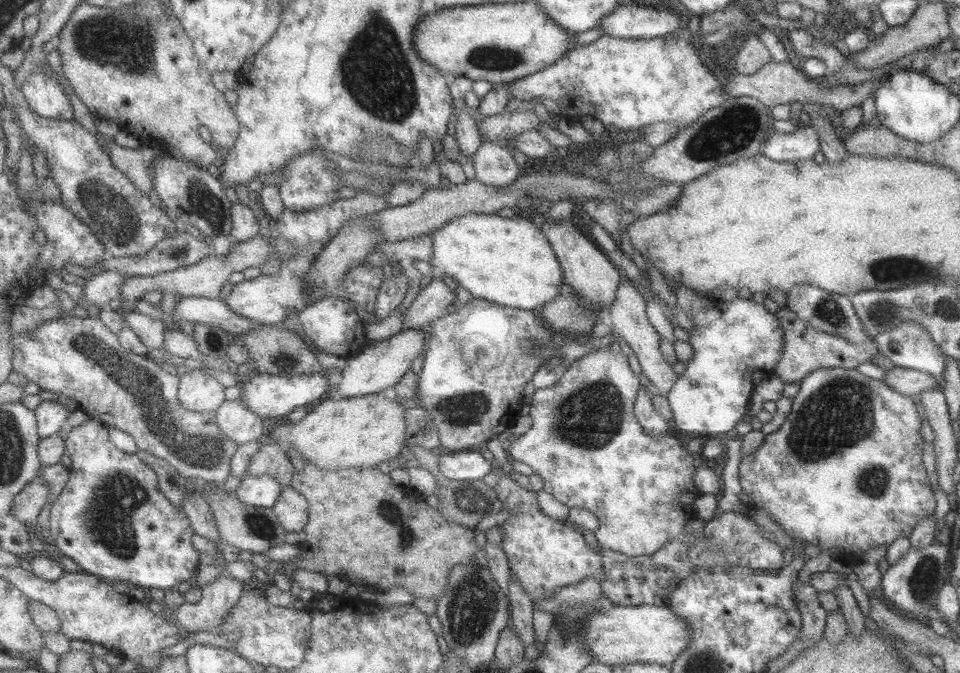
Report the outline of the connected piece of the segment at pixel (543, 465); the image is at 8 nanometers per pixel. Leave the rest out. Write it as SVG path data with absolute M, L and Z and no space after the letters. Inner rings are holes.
M609 347L588 350L583 357L575 360L570 365L569 369L562 375L558 383L554 383L547 388L538 389L537 392L535 392L533 404L529 405L532 425L524 435L521 435L514 440L509 447L509 459L524 462L532 467L533 473L538 474L540 478L544 480L543 489L547 493L550 493L556 500L565 504L570 509L573 507L583 507L595 515L598 525L594 533L600 548L609 548L609 550L620 552L628 558L641 554L643 556L649 556L657 551L660 546L671 540L677 540L684 543L687 548L692 547L697 543L707 542L703 527L693 534L687 534L685 530L683 530L683 524L687 522L687 520L693 520L698 517L694 512L693 504L696 496L701 492L697 490L697 487L693 485L693 481L691 480L692 474L695 472L697 466L693 464L691 453L681 447L677 438L674 438L672 434L668 432L665 439L656 440L645 433L642 426L639 426L633 410L633 401L635 401L639 386L639 378L631 369L629 369L627 357L625 357L621 351L614 353L613 351L609 351Z

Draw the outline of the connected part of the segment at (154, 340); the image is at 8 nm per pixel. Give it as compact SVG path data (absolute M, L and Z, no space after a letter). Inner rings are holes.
M133 310L125 316L125 324L133 328L139 339L155 354L165 347L165 336L169 330L165 321L153 319Z

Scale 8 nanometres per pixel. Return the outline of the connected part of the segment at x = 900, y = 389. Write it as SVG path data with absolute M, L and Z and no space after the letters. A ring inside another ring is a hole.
M887 365L882 381L891 391L912 398L919 392L923 392L925 388L933 388L933 390L939 388L936 379L932 376L915 369L893 365Z

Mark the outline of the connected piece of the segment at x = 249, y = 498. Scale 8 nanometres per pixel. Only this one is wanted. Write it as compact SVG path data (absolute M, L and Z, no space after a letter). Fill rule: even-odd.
M246 474L236 489L244 504L274 508L279 495L286 486L272 476L253 476Z

